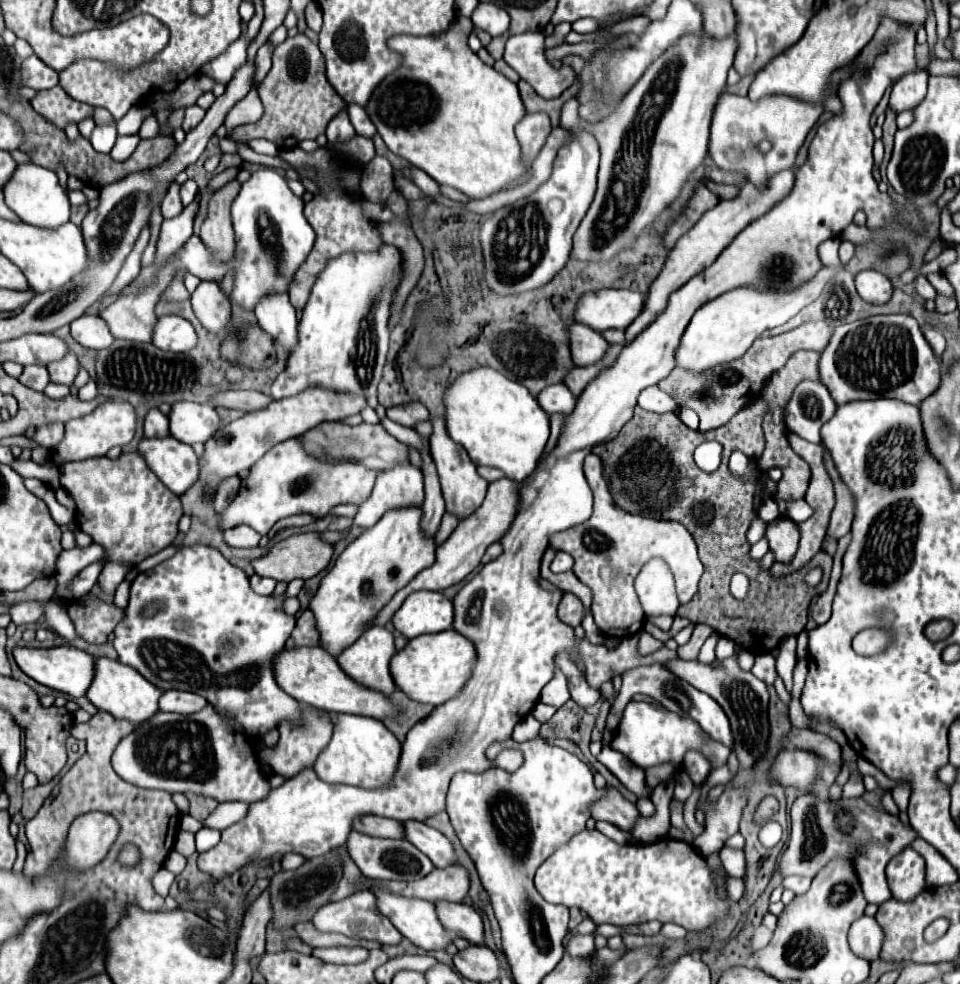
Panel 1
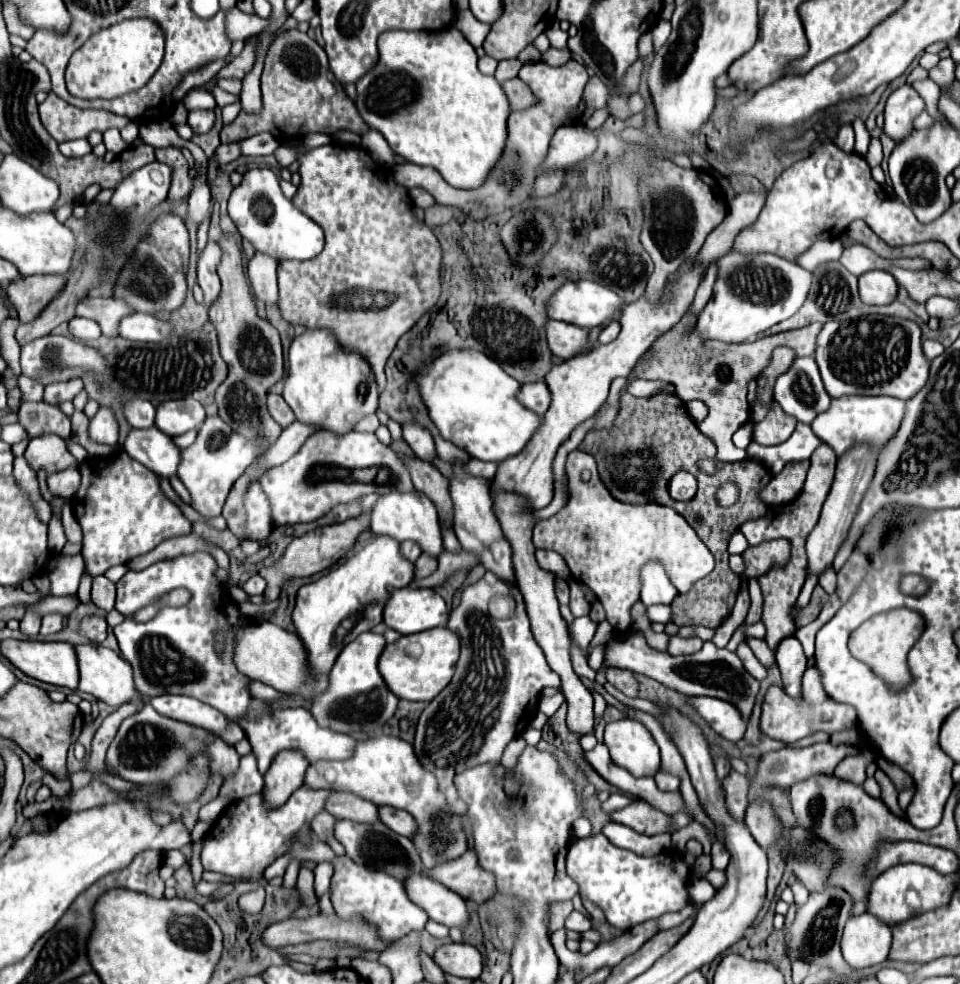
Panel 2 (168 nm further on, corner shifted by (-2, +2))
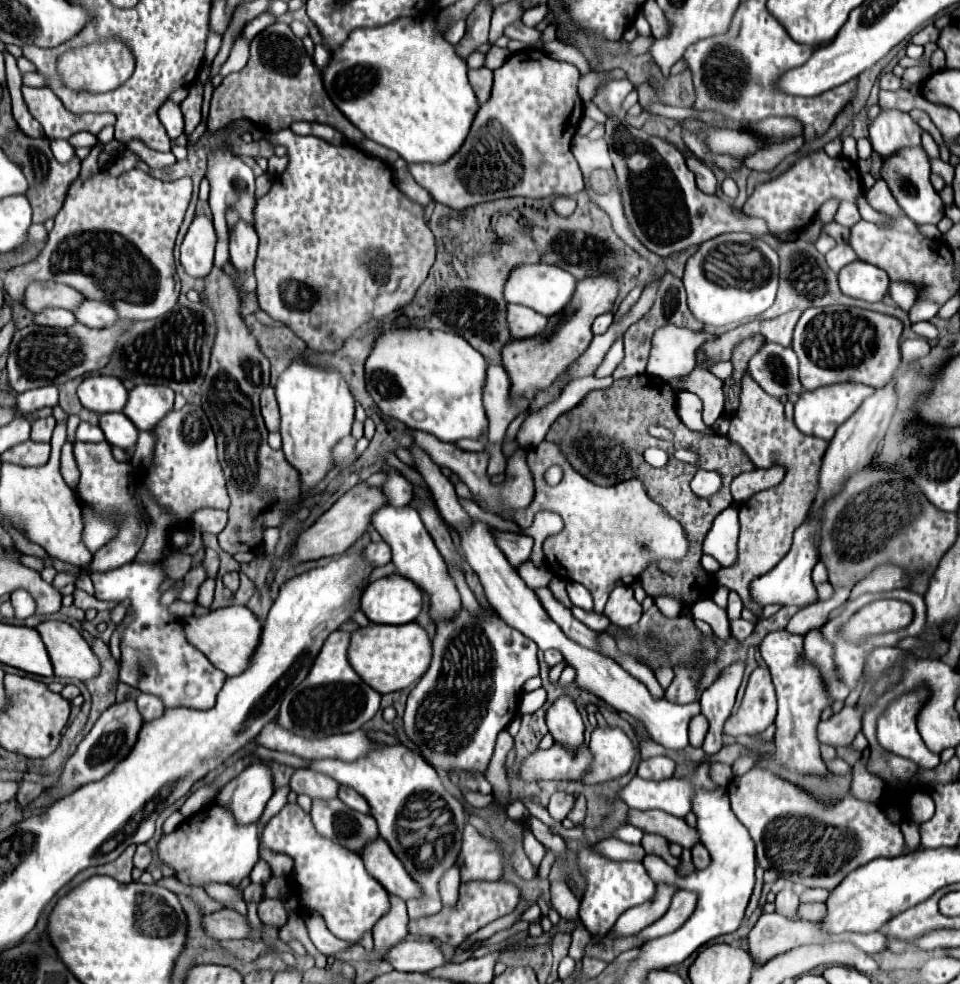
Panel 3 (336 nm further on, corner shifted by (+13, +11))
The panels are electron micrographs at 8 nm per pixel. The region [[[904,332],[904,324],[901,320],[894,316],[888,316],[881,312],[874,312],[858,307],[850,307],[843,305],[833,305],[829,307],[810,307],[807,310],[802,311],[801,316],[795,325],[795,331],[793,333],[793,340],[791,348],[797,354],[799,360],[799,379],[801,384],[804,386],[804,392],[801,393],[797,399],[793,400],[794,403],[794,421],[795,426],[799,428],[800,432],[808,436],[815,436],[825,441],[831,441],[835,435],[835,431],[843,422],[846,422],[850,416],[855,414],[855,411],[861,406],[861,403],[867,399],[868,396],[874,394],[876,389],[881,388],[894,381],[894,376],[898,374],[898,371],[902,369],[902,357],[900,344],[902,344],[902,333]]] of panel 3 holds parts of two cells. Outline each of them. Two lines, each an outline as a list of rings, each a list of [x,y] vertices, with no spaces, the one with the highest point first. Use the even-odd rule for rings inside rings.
[[[843,305],[807,308],[802,311],[795,325],[790,346],[799,360],[799,379],[804,391],[817,390],[837,383],[860,383],[873,389],[889,384],[903,367],[900,350],[903,332],[904,324],[901,320],[881,312]]]
[[[837,383],[817,390],[804,391],[793,400],[795,426],[803,434],[831,441],[837,428],[853,416],[861,403],[875,392],[876,389],[860,383]]]

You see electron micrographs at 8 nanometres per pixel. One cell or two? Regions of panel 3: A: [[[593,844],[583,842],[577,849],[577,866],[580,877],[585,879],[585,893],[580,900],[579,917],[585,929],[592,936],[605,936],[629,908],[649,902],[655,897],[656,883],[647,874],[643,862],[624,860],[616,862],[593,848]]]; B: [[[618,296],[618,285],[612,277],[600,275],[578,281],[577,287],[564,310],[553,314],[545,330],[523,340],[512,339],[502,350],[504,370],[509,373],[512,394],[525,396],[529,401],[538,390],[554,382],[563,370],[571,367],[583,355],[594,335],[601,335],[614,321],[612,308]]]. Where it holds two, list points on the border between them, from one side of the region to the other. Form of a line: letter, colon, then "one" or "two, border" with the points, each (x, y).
A: one
B: two, border (611, 312), (606, 311), (602, 313), (592, 322), (591, 330), (593, 335)

